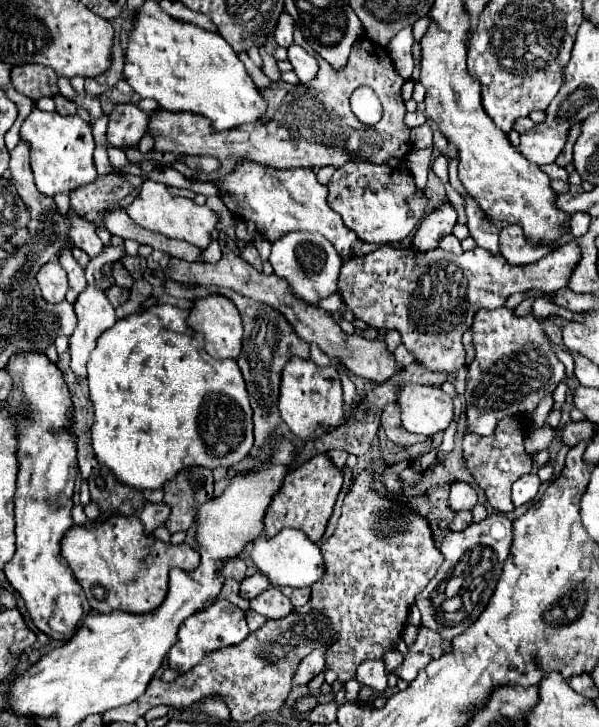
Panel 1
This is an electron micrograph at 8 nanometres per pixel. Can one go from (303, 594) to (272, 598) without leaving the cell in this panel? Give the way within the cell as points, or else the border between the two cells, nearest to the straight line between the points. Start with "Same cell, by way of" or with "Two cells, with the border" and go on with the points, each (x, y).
Two cells, with the border (281, 588), (283, 595), (286, 595), (289, 598), (289, 601), (291, 601), (294, 608)

